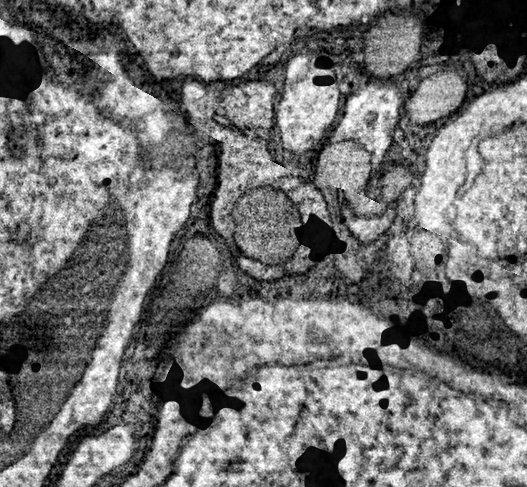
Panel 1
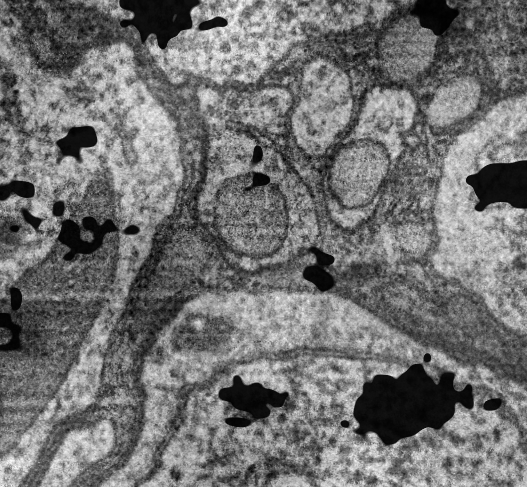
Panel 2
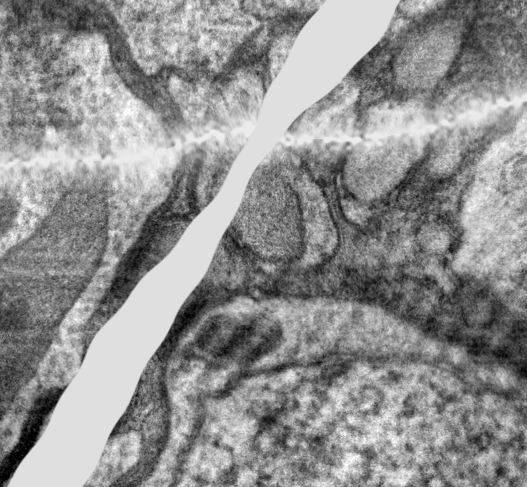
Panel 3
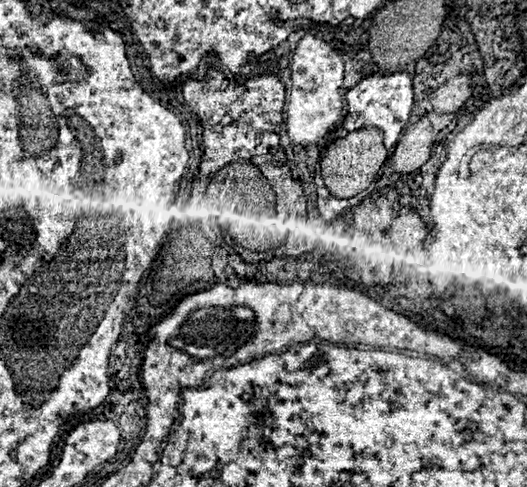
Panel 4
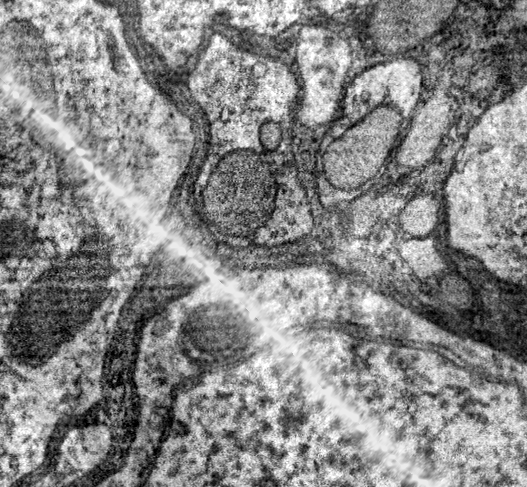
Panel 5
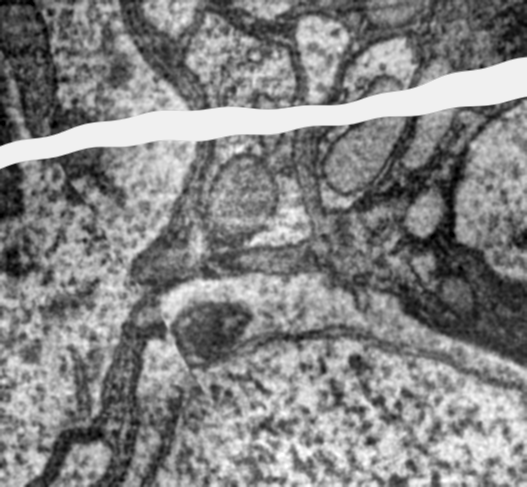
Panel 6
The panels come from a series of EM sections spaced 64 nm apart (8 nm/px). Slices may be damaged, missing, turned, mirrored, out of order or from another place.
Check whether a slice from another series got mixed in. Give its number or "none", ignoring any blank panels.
none

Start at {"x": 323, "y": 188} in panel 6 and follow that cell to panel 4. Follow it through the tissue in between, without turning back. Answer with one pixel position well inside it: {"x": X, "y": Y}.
{"x": 327, "y": 203}

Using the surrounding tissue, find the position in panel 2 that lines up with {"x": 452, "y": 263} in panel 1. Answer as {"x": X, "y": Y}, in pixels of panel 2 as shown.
{"x": 438, "y": 256}

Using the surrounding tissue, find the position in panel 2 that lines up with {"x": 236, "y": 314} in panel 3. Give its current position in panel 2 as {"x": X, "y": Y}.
{"x": 208, "y": 304}

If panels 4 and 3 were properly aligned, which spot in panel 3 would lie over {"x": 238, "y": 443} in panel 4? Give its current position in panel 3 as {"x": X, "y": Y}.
{"x": 252, "y": 448}

